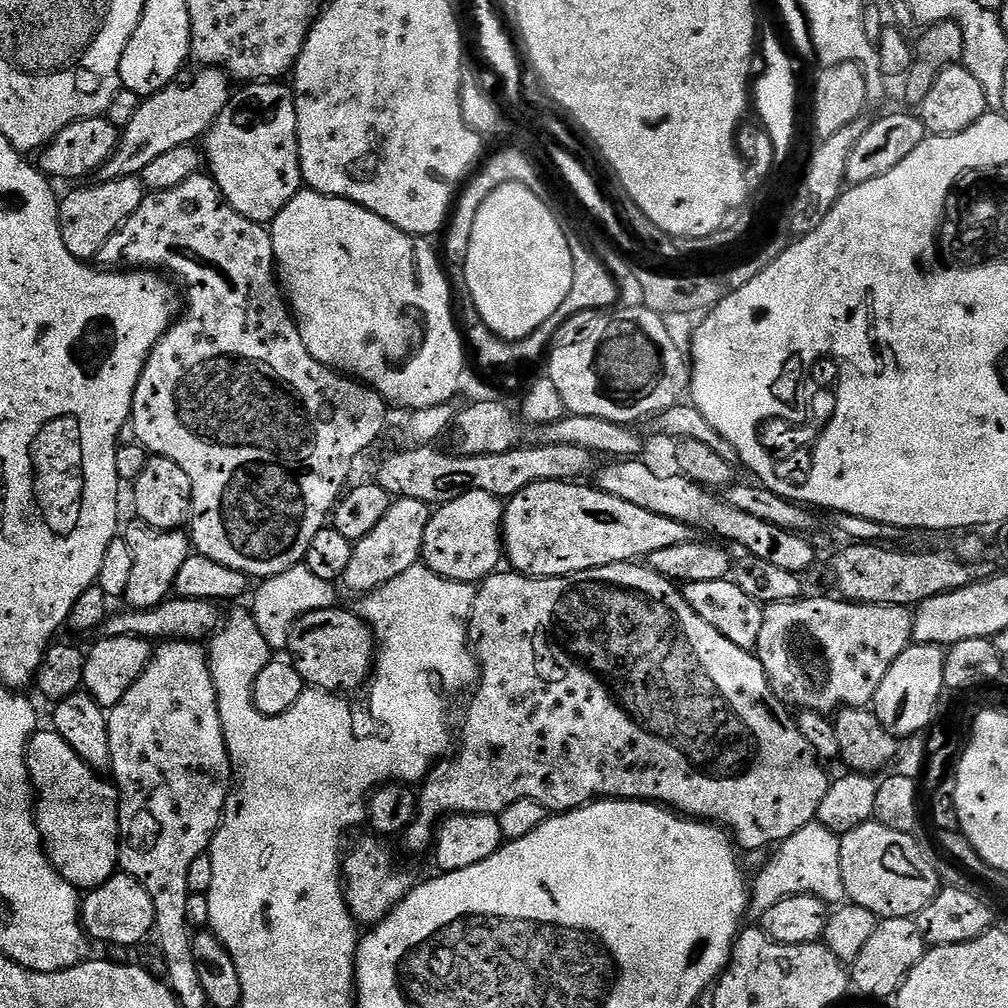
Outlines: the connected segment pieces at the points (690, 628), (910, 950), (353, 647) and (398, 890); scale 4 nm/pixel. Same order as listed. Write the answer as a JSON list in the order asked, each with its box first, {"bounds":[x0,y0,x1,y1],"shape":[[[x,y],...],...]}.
[{"bounds":[402,562,830,856],"shape":[[[640,562],[611,564],[569,576],[543,578],[522,576],[515,570],[504,571],[493,572],[480,581],[475,589],[472,616],[468,619],[468,638],[474,645],[474,655],[478,661],[478,683],[471,693],[472,701],[464,712],[460,749],[456,756],[449,755],[433,763],[422,781],[424,789],[418,792],[415,817],[402,833],[406,851],[416,856],[422,855],[427,848],[429,851],[433,847],[440,821],[449,814],[465,812],[496,816],[523,800],[541,804],[552,814],[571,812],[574,808],[591,804],[593,800],[646,800],[671,808],[681,816],[703,820],[727,830],[741,849],[771,849],[798,834],[802,826],[816,820],[818,806],[822,798],[826,798],[830,776],[824,773],[825,765],[818,759],[811,744],[802,738],[802,730],[798,730],[796,725],[796,716],[790,711],[789,705],[782,703],[774,694],[759,658],[749,649],[734,646],[730,638],[718,634],[718,630],[714,630],[706,618],[690,607],[683,591],[673,581],[659,576],[653,568]]]},{"bounds":[850,917,925,997],"shape":[[[913,917],[881,919],[876,925],[874,934],[870,934],[869,940],[863,944],[858,958],[850,962],[851,987],[855,991],[857,988],[864,996],[895,997],[912,967],[924,957],[925,951],[922,930],[918,930]]]},{"bounds":[286,607,378,694],"shape":[[[342,607],[316,609],[298,617],[289,634],[286,652],[292,655],[288,655],[290,663],[305,685],[321,688],[324,692],[352,694],[365,687],[378,649],[376,637],[364,619],[355,611],[347,612]]]},{"bounds":[342,834,414,926],"shape":[[[367,834],[352,849],[347,849],[342,860],[342,887],[352,911],[352,919],[360,926],[375,926],[387,918],[389,912],[402,902],[402,898],[414,887],[414,879],[396,865],[392,852],[383,839]]]}]

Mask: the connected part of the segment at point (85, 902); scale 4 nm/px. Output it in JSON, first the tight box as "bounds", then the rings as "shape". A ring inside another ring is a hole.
{"bounds":[80,874,156,948],"shape":[[[123,874],[110,877],[102,886],[91,889],[83,897],[80,905],[80,919],[85,933],[93,941],[121,944],[124,948],[130,947],[131,944],[142,943],[147,936],[151,937],[156,926],[154,902],[150,894],[134,877]]]}

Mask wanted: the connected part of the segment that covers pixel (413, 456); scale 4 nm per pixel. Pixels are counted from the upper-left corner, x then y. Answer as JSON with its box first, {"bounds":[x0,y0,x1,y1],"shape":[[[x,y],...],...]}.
{"bounds":[374,444,594,506],"shape":[[[533,444],[533,448],[521,446],[502,454],[481,456],[457,456],[439,452],[436,446],[404,446],[401,452],[392,452],[381,462],[374,480],[393,498],[418,498],[430,506],[439,506],[470,490],[486,490],[486,494],[507,498],[518,494],[527,484],[547,480],[576,482],[593,471],[594,454],[582,446]]]}

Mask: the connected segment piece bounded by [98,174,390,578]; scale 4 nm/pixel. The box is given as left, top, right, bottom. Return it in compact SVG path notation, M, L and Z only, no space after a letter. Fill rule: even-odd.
M197 174L186 178L186 182L170 190L148 192L142 206L134 210L132 217L114 234L110 234L110 238L106 238L106 246L102 246L98 260L104 266L127 266L132 270L163 270L173 277L180 276L179 283L186 297L186 307L165 336L156 343L152 355L144 364L142 374L138 378L138 386L134 390L130 432L132 428L133 434L136 435L133 437L143 444L152 456L170 458L170 462L178 462L178 466L186 470L186 478L190 478L192 487L191 547L199 555L210 558L222 566L230 566L232 570L245 572L250 578L277 576L301 563L310 542L314 539L314 534L318 534L318 530L322 530L329 523L349 483L347 480L352 472L352 463L383 434L384 423L387 422L390 411L389 405L367 384L310 358L310 350L306 350L302 334L298 334L298 326L276 278L271 231L265 225L256 224L238 214L238 210L234 210L227 198L220 193L220 188L211 175Z

